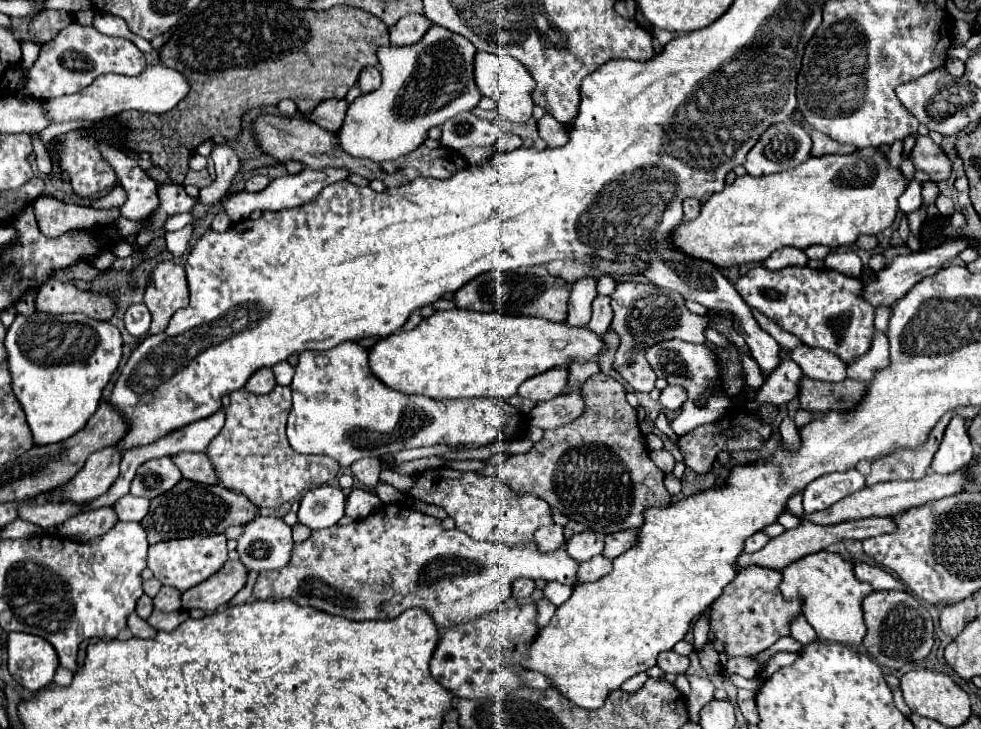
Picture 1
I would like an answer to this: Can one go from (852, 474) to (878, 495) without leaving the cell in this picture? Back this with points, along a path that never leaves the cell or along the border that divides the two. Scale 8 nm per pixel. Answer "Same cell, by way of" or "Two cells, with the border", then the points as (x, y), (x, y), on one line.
Two cells, with the border (805, 514), (825, 511), (828, 507), (833, 507), (834, 503), (837, 503), (840, 499), (845, 499), (848, 495), (861, 491), (865, 486)

